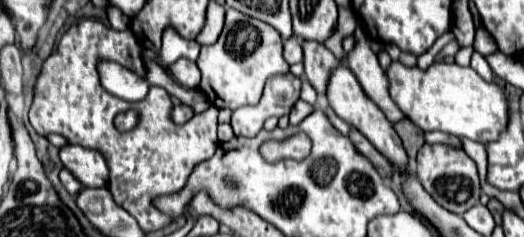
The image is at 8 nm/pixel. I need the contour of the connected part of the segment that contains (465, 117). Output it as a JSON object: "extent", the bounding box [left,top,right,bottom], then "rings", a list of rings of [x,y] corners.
{"extent":[388,60,508,144],"rings":[[[394,60],[388,70],[390,98],[398,104],[408,120],[412,120],[424,132],[440,130],[454,136],[464,136],[482,144],[488,144],[498,138],[498,134],[506,128],[508,118],[508,102],[500,86],[482,80],[472,68],[464,68],[458,64],[434,62],[430,68],[422,70],[418,66],[404,66]]]}

